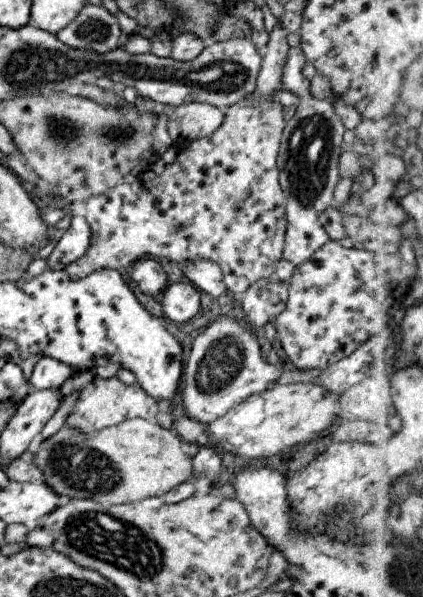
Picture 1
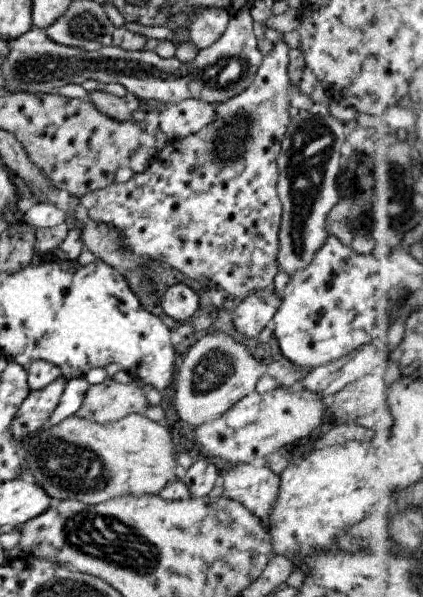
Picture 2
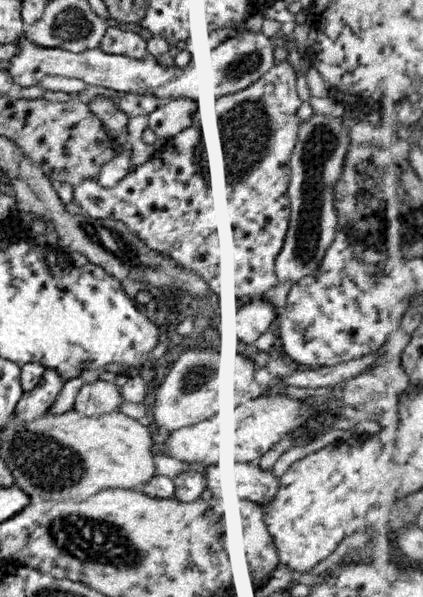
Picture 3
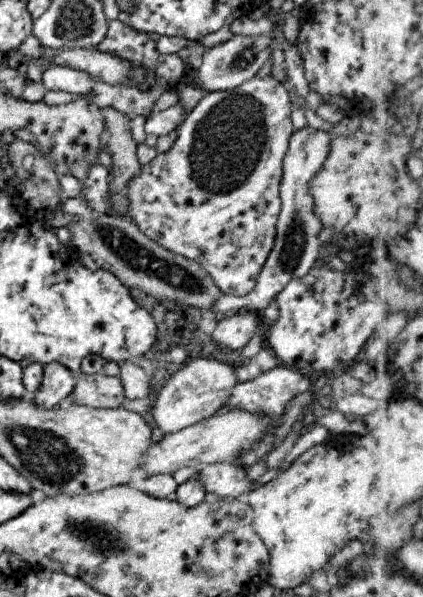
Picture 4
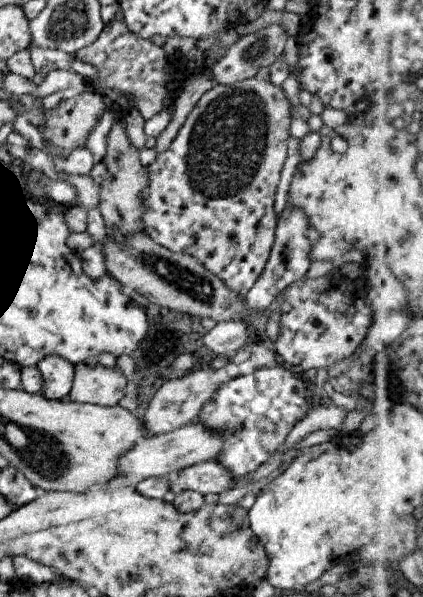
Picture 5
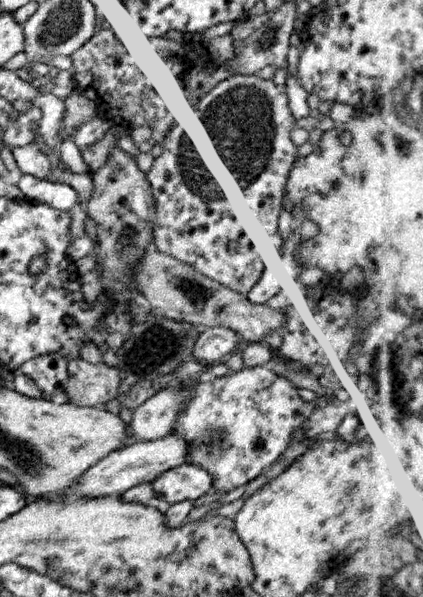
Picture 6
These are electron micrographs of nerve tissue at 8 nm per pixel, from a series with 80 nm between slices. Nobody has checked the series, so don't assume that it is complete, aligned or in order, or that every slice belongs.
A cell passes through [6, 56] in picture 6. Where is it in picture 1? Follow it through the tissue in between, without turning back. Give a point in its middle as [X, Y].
[10, 6]

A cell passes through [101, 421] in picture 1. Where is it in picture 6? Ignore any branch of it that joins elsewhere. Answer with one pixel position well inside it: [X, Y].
[88, 385]

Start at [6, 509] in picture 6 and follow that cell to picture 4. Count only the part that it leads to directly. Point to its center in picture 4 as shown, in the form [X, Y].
[3, 475]

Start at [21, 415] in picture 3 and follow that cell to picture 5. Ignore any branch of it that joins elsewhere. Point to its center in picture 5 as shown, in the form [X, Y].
[57, 374]

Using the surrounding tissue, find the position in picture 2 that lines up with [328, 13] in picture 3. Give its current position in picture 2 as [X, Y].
[320, 14]

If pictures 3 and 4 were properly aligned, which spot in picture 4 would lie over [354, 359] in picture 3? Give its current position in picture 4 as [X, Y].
[342, 360]

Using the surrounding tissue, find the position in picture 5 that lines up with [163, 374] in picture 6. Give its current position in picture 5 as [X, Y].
[170, 370]

